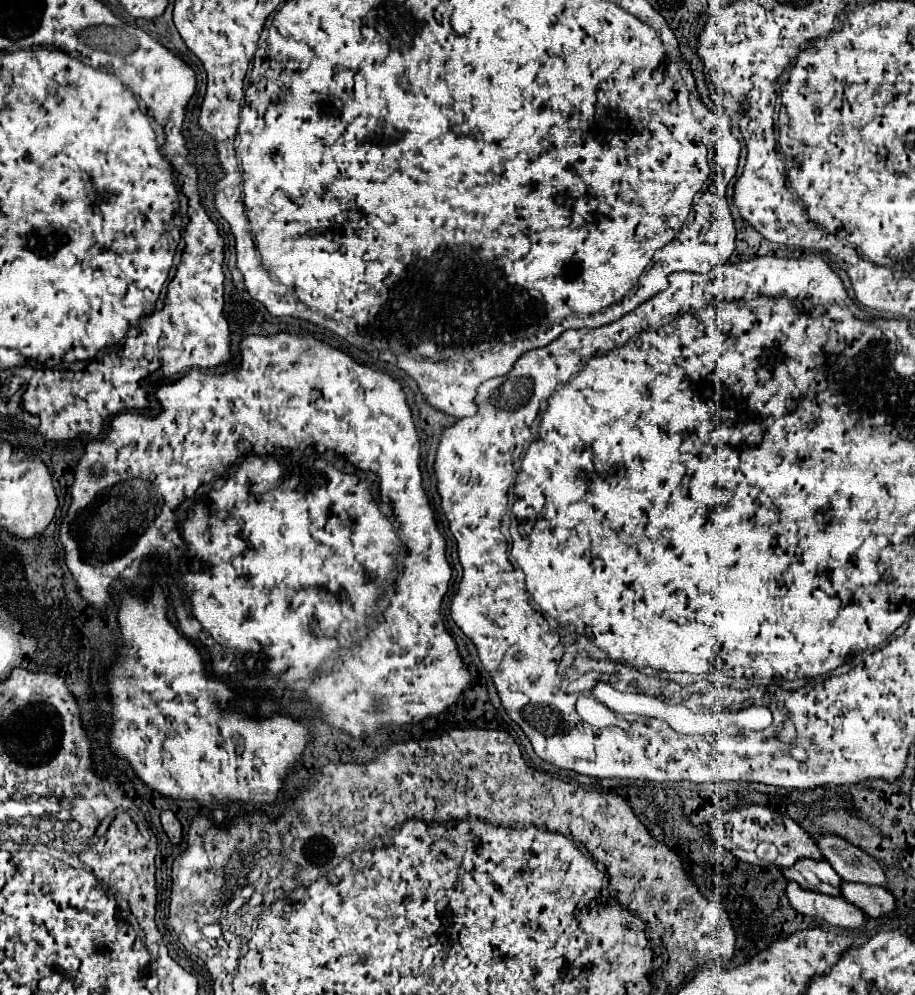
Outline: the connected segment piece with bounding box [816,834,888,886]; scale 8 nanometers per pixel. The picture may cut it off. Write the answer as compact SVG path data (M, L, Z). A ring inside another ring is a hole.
M816 834L816 842L842 880L876 886L888 884L884 866L848 840L840 840L840 836L832 834Z

